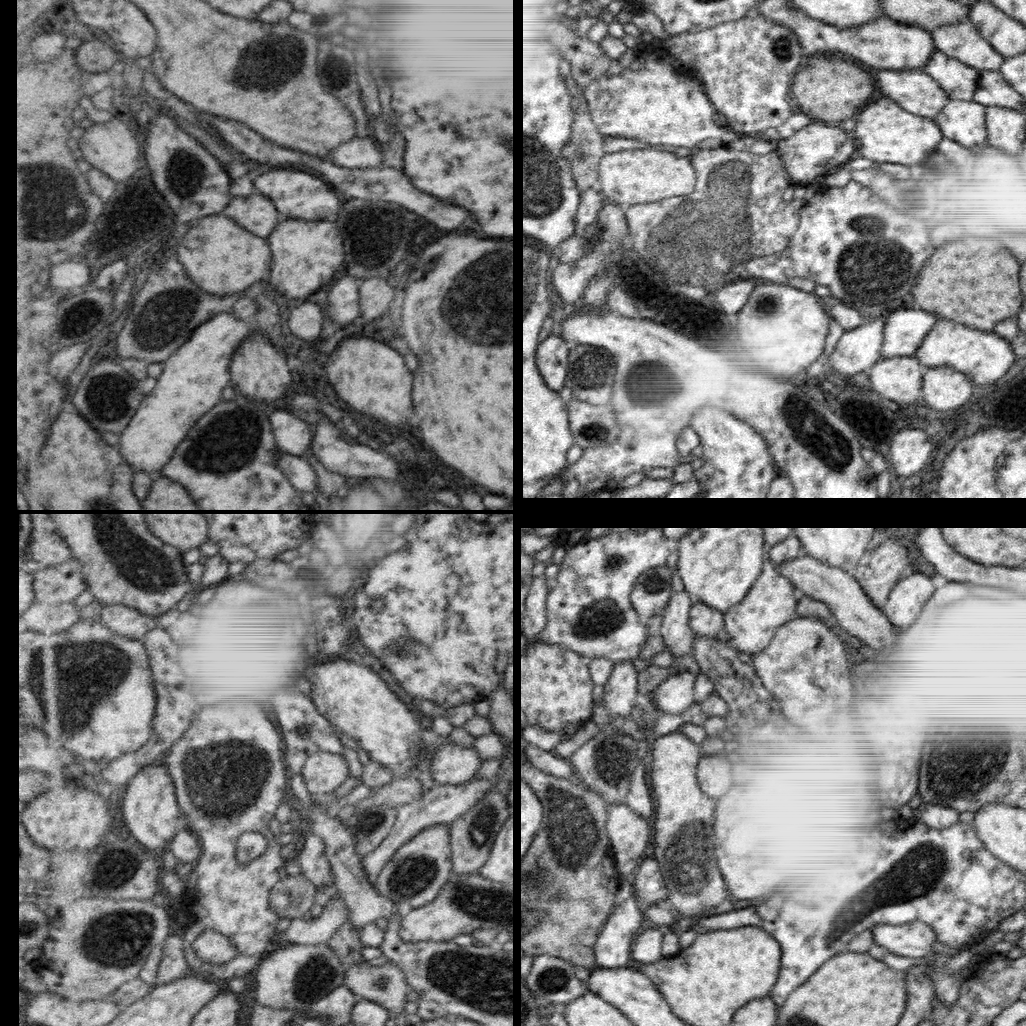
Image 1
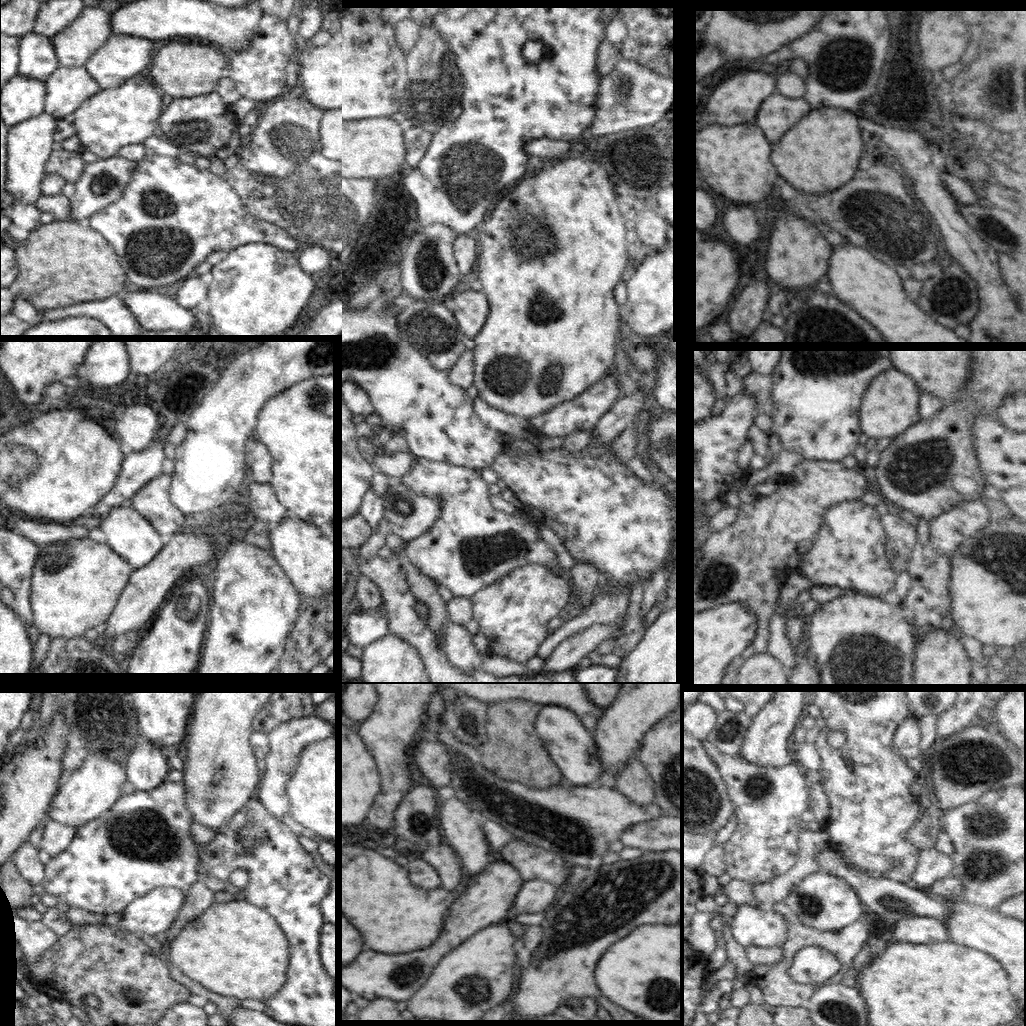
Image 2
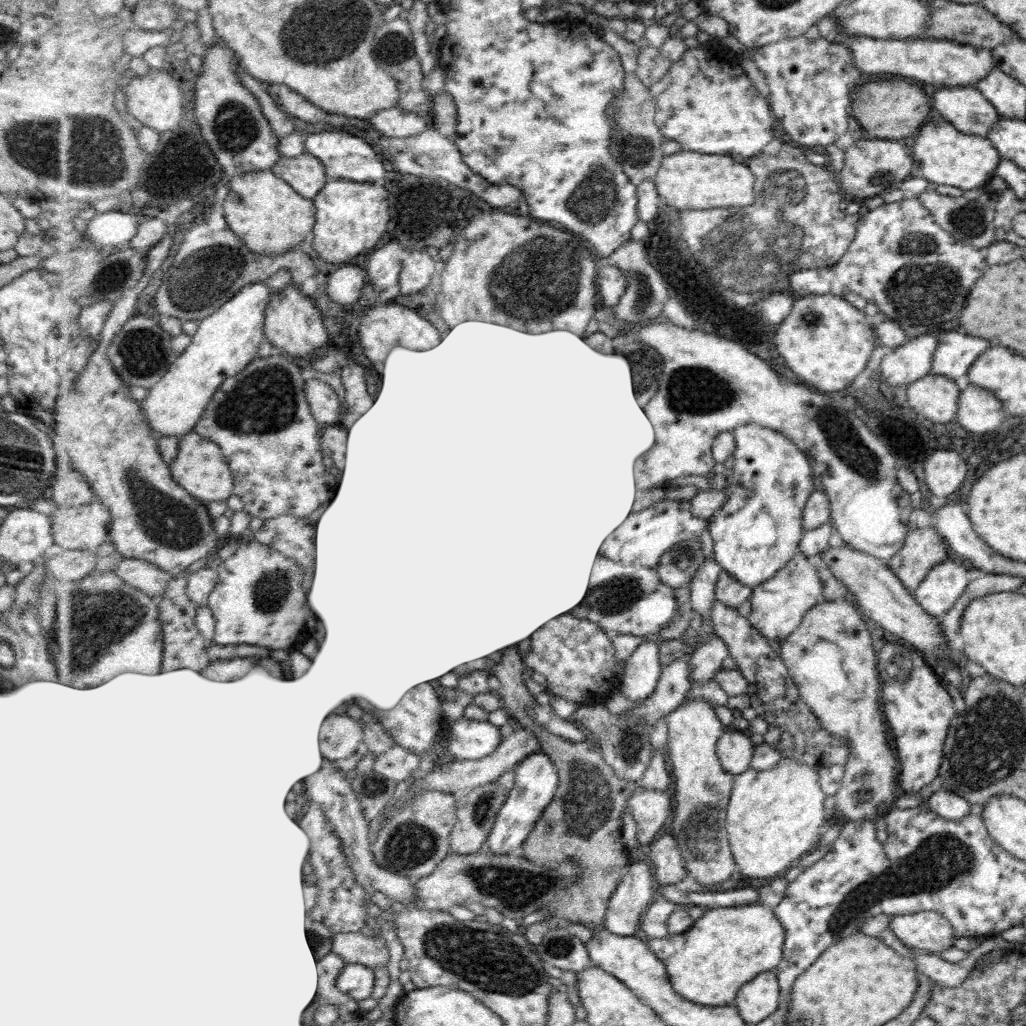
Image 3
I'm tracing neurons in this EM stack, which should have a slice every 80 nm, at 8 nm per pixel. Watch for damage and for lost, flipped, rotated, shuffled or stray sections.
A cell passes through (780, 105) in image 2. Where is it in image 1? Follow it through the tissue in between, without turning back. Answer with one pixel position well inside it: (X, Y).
(257, 214)

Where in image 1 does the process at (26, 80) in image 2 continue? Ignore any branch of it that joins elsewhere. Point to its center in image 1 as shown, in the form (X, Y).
(1006, 129)

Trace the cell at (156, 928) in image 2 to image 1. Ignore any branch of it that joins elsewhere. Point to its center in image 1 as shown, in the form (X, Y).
(915, 939)

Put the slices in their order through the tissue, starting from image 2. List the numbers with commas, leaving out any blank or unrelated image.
2, 3, 1

